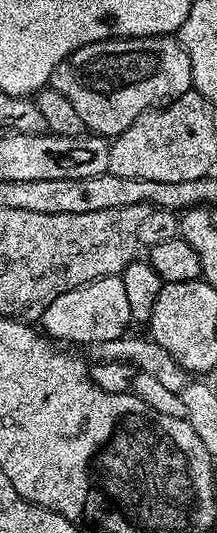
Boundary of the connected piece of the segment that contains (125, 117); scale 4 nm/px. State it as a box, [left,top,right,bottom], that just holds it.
[50,35,192,139]

